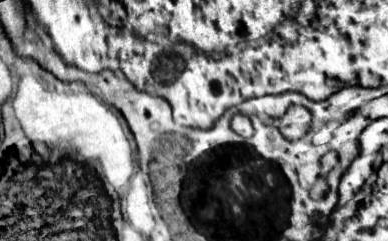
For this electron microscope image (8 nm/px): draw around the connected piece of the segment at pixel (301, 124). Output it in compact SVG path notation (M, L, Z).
M291 106L285 112L285 116L281 116L281 120L277 122L277 128L287 140L299 140L307 134L309 124L311 124L309 110L305 110L303 106Z

